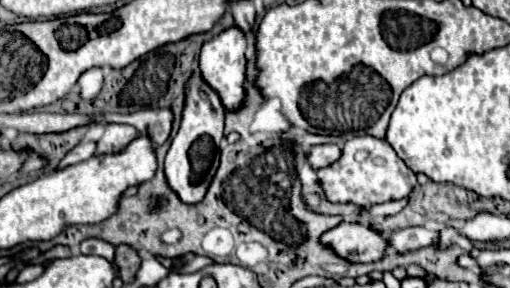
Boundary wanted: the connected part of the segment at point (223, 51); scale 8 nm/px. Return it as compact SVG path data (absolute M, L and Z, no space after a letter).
M232 26L224 32L220 32L218 36L214 36L212 40L202 44L202 52L200 52L200 72L204 76L204 80L208 84L212 84L212 88L216 88L216 92L220 94L222 104L228 110L236 110L240 108L242 100L244 100L244 78L246 78L246 36L238 26Z

